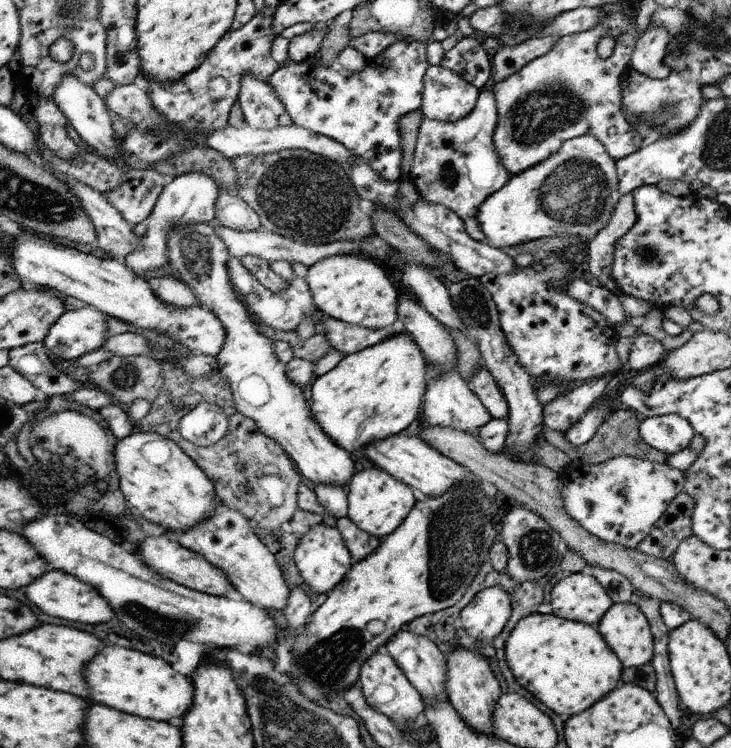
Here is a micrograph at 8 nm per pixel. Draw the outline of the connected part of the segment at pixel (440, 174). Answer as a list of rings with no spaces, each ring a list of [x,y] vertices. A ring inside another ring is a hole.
[[[482,90],[476,102],[476,107],[468,116],[456,122],[439,122],[423,117],[417,142],[412,154],[412,166],[410,166],[409,179],[416,186],[417,192],[424,202],[440,204],[453,212],[462,220],[463,229],[474,241],[485,241],[484,232],[480,230],[480,224],[476,220],[478,208],[484,200],[494,192],[500,191],[511,180],[511,174],[506,171],[496,148],[494,148],[494,130],[497,126],[497,106],[492,91]]]

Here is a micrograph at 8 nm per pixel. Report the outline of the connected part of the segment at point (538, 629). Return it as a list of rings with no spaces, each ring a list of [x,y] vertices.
[[[534,613],[522,618],[506,640],[506,660],[518,684],[525,688],[534,698],[538,698],[556,714],[566,714],[569,718],[591,708],[602,700],[608,692],[621,685],[624,670],[621,661],[608,647],[598,628],[588,624],[564,620],[551,614]]]

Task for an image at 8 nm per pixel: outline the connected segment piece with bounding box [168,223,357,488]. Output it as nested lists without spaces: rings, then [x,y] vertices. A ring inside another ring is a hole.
[[[212,223],[184,224],[174,228],[168,236],[169,265],[174,275],[198,296],[200,305],[219,317],[227,330],[226,343],[216,360],[219,370],[231,385],[235,410],[254,420],[266,436],[276,440],[306,480],[313,484],[338,484],[346,488],[357,471],[351,454],[334,444],[316,424],[310,414],[307,391],[288,380],[285,365],[272,350],[272,342],[260,334],[250,320],[248,309],[238,300],[232,288],[228,274],[230,256]]]

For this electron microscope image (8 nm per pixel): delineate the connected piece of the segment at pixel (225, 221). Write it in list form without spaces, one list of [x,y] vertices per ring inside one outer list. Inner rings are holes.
[[[234,192],[220,194],[216,200],[215,220],[221,226],[238,231],[256,231],[261,226],[258,214]]]

